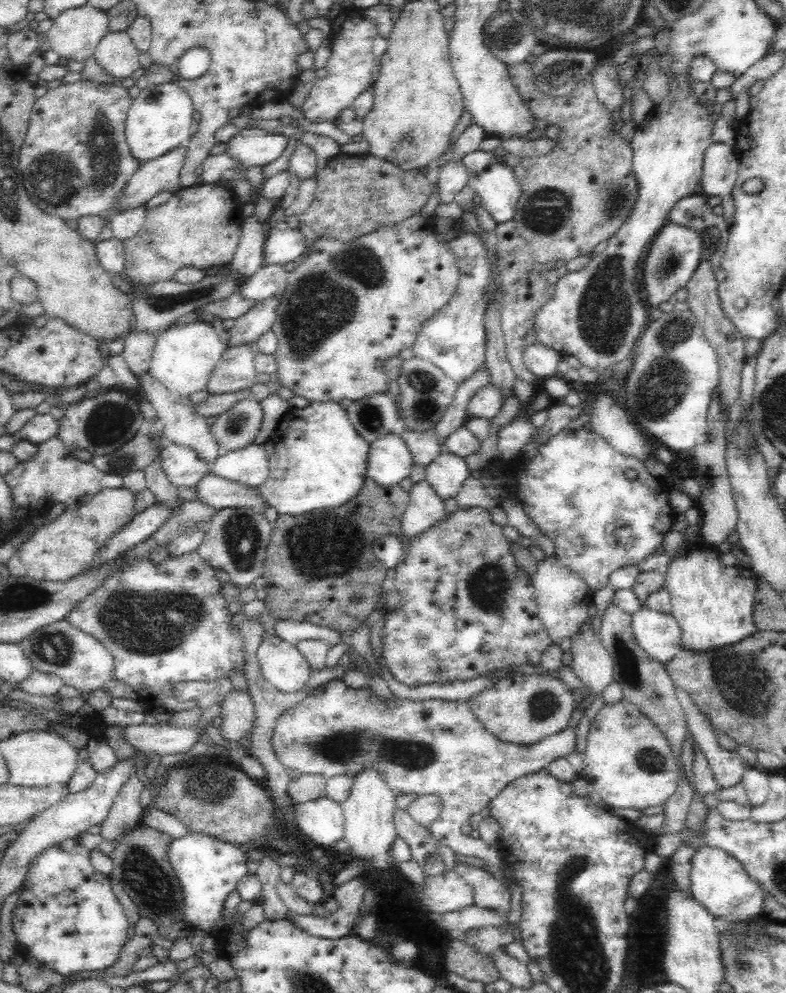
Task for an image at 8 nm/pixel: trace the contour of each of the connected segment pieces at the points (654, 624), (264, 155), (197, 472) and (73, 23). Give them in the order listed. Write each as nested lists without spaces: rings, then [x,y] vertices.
[[[643,607],[632,613],[631,625],[638,644],[663,665],[683,649],[682,631],[671,612]]]
[[[252,127],[241,129],[230,142],[227,152],[240,161],[240,169],[248,170],[253,166],[266,166],[278,160],[286,148],[289,138],[268,129]]]
[[[168,442],[162,452],[162,467],[169,481],[177,487],[194,488],[211,473],[211,464],[198,457],[190,446]]]
[[[87,4],[66,10],[51,21],[51,29],[46,35],[51,50],[72,61],[93,57],[100,40],[109,31],[107,11]]]

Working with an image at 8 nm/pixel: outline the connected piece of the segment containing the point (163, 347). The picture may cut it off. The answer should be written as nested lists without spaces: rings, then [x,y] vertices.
[[[202,320],[178,328],[167,328],[156,340],[148,370],[150,375],[160,381],[171,394],[190,399],[192,394],[206,391],[210,376],[216,364],[222,360],[224,350],[212,324],[207,324]]]

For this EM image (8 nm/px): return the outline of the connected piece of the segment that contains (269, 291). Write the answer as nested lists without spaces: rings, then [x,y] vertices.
[[[283,265],[260,266],[241,284],[238,293],[246,300],[259,303],[284,292],[288,274],[289,272],[284,269]]]

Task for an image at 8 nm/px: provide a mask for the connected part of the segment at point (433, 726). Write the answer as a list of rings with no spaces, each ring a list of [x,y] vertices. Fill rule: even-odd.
[[[339,679],[317,686],[311,697],[306,697],[296,706],[284,710],[284,714],[276,720],[276,728],[272,734],[272,749],[276,751],[276,757],[286,768],[296,768],[301,773],[319,774],[329,779],[338,774],[354,777],[364,767],[376,767],[384,777],[386,785],[397,796],[398,794],[440,796],[443,799],[443,807],[440,816],[430,824],[431,835],[439,841],[439,844],[453,850],[455,855],[484,858],[487,862],[486,870],[510,891],[513,883],[501,871],[500,865],[504,862],[498,845],[488,846],[480,839],[462,833],[462,824],[468,822],[472,814],[481,812],[484,808],[489,809],[493,798],[516,778],[545,769],[552,759],[568,755],[575,748],[575,731],[564,728],[531,745],[504,742],[478,720],[471,711],[468,701],[432,699],[420,702],[395,698],[394,695],[392,702],[382,702],[373,690],[354,689]]]

